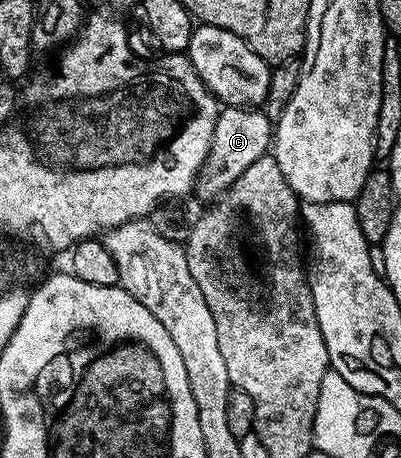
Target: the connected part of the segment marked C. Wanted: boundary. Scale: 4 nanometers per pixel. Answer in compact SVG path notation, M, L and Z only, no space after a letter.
M223 107L213 127L213 143L209 147L209 155L199 169L195 179L194 196L199 196L203 203L210 203L227 189L241 174L257 163L272 148L273 122L259 107Z

